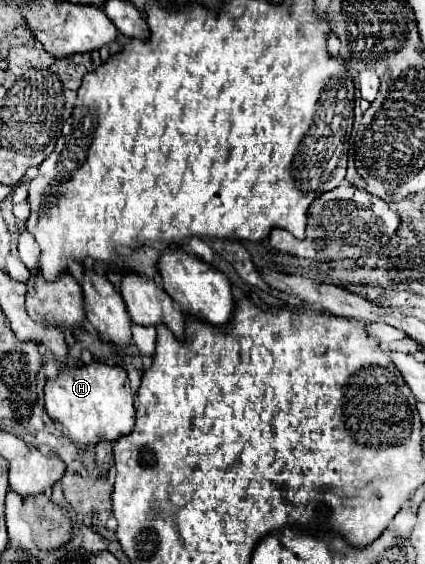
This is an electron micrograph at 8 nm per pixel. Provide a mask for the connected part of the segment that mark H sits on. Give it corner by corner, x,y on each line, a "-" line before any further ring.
106,360
66,368
54,380
46,382
46,410
52,420
66,426
70,440
80,444
96,444
98,440
116,440
134,426
134,394
130,390
128,372

